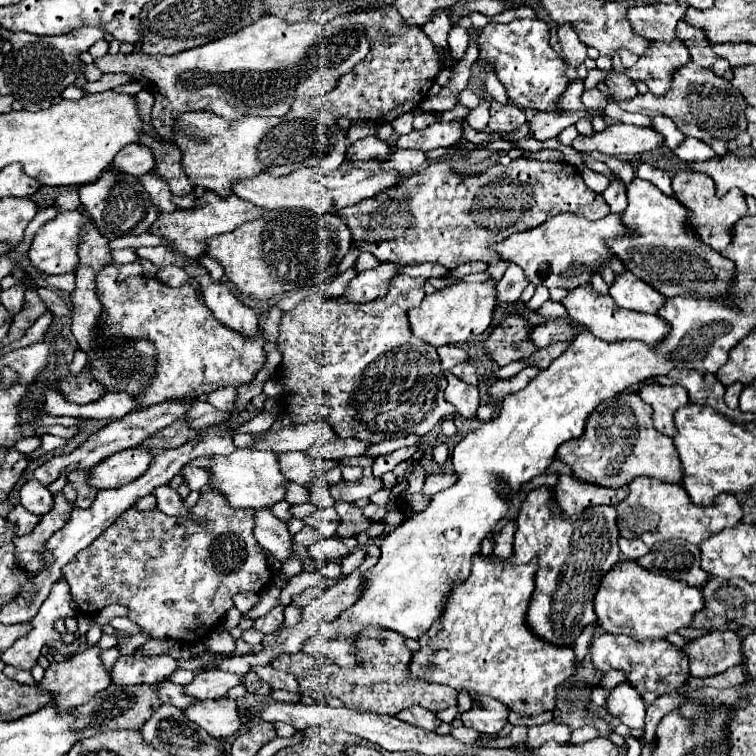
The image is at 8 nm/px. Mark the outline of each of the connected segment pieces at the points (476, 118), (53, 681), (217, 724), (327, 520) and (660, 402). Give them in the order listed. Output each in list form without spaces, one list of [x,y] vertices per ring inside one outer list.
[[[482,100],[474,110],[470,110],[470,114],[466,116],[470,128],[474,128],[474,130],[478,130],[478,132],[482,132],[482,130],[486,128],[486,124],[488,124],[488,112],[486,112],[486,110],[488,110],[488,108],[490,108],[490,102]]]
[[[98,644],[94,646],[88,646],[88,650],[76,654],[74,658],[70,660],[56,660],[48,666],[42,682],[38,682],[38,686],[46,692],[52,692],[52,694],[58,694],[58,702],[62,702],[62,706],[66,706],[66,710],[70,710],[70,706],[80,706],[80,704],[86,704],[90,702],[92,696],[96,696],[98,692],[106,690],[110,686],[110,670],[102,664],[102,648]]]
[[[202,700],[196,702],[192,708],[186,710],[186,716],[202,726],[214,738],[228,738],[234,736],[242,728],[242,718],[232,702],[214,702]]]
[[[322,508],[322,510],[314,510],[308,518],[304,518],[304,524],[314,526],[324,538],[330,538],[338,530],[340,518],[334,508]]]
[[[646,384],[638,390],[642,400],[650,402],[654,408],[654,426],[658,432],[674,438],[676,424],[674,424],[674,410],[688,406],[688,394],[682,386],[662,386],[662,384]]]

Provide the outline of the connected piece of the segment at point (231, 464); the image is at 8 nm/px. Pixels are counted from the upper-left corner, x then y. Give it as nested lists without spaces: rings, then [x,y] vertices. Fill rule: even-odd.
[[[250,446],[244,450],[236,450],[230,456],[214,456],[212,460],[196,458],[189,465],[210,468],[210,472],[214,476],[214,488],[218,488],[234,508],[262,508],[262,506],[268,508],[272,504],[284,500],[288,480],[280,472],[280,462],[278,462],[276,452],[258,450],[258,448]]]

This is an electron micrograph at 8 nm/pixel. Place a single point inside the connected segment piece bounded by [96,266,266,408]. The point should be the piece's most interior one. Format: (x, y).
(197, 354)

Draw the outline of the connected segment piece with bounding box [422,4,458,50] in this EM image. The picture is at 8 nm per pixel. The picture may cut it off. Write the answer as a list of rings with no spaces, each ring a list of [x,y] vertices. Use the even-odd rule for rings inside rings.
[[[452,4],[452,6],[448,6],[448,8],[440,10],[440,12],[438,12],[432,20],[428,20],[428,22],[424,24],[424,28],[422,28],[422,30],[432,38],[432,42],[434,42],[438,48],[442,48],[442,50],[448,48],[446,36],[448,36],[450,28],[452,28],[452,24],[450,24],[450,14],[454,12],[456,6],[458,6],[458,4]]]

